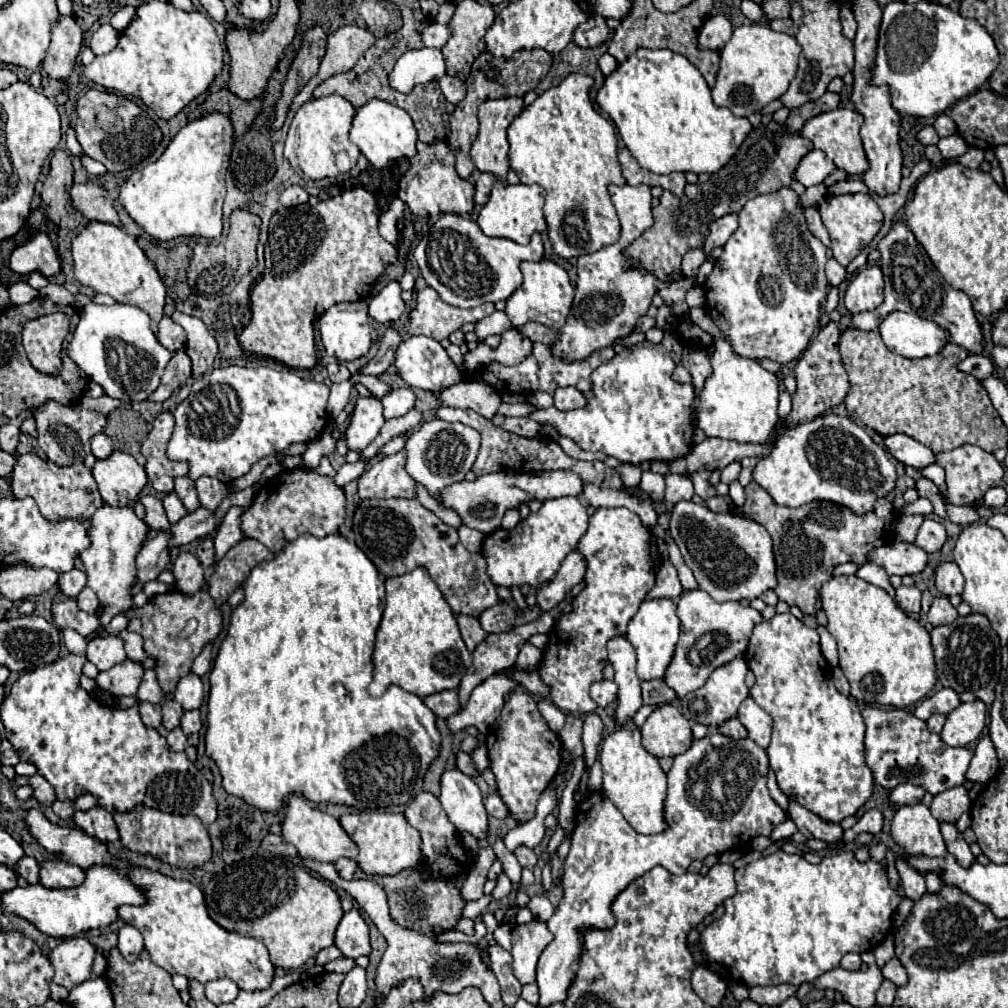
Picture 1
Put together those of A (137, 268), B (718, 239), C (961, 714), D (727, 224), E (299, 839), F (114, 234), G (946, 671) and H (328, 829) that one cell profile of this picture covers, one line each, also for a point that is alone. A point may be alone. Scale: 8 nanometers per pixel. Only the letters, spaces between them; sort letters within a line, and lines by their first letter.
A F
B D
C
E H
G

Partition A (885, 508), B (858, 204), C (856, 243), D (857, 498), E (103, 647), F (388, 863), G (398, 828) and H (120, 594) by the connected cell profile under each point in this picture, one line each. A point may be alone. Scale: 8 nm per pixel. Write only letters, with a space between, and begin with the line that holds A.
A
B C
D
E
F G
H

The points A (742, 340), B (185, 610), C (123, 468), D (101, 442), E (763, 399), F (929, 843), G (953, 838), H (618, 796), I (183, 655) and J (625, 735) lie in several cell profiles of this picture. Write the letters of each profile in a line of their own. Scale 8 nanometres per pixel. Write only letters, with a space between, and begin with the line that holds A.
A
B I
C
D
E
F
G
H J

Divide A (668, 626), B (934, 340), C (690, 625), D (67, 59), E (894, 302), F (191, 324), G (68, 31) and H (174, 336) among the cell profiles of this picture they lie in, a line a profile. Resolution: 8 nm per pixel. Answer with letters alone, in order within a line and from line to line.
A
B
C
D G
E
F
H

